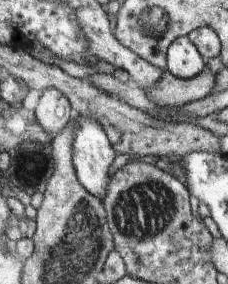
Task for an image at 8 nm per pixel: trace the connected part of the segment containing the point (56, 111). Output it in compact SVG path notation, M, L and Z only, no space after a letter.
M54 87L44 89L39 95L38 105L34 109L33 119L37 120L44 131L56 135L60 133L73 117L73 107L68 97Z

